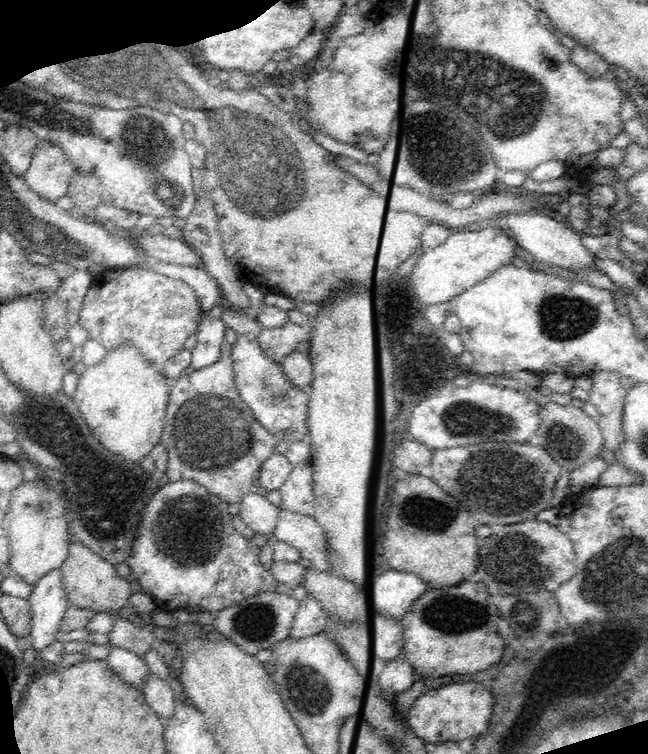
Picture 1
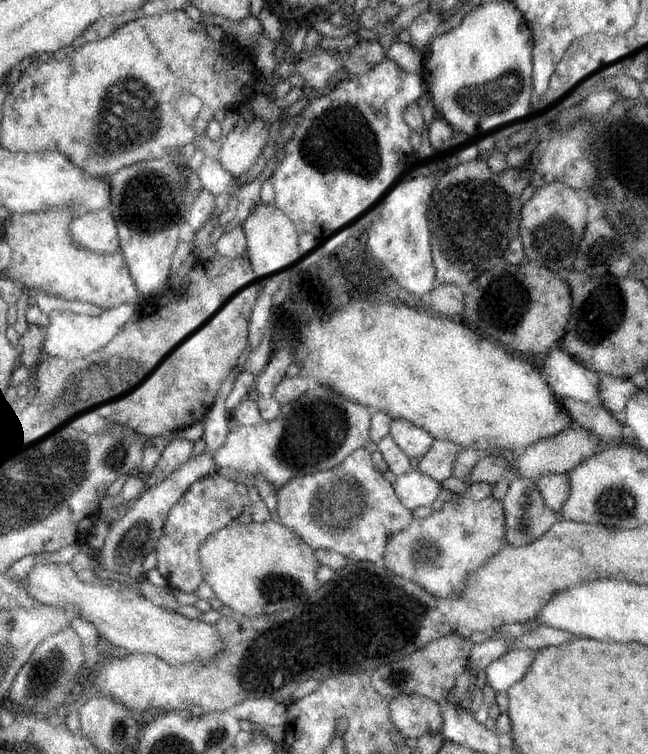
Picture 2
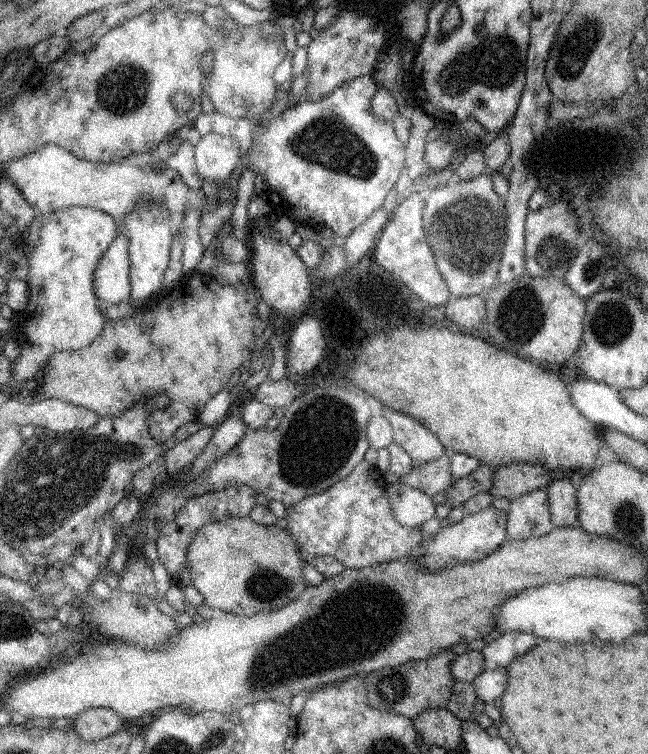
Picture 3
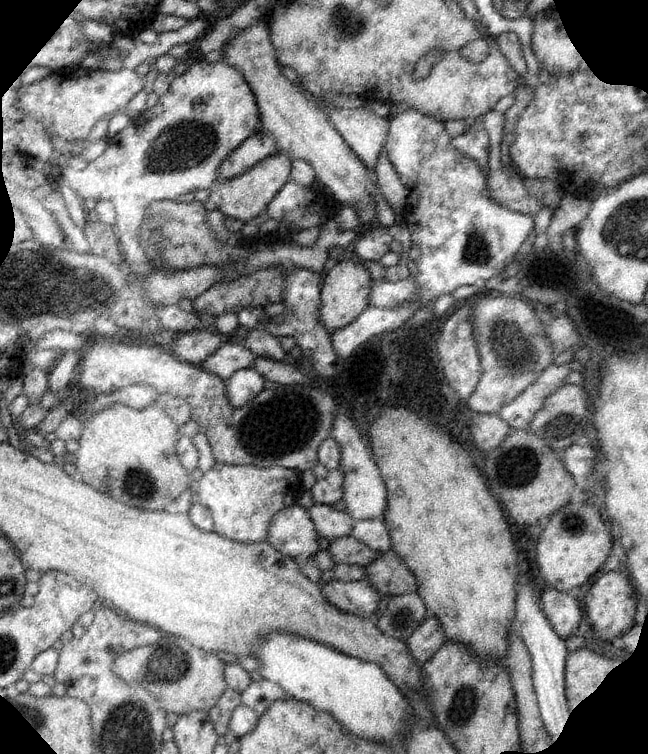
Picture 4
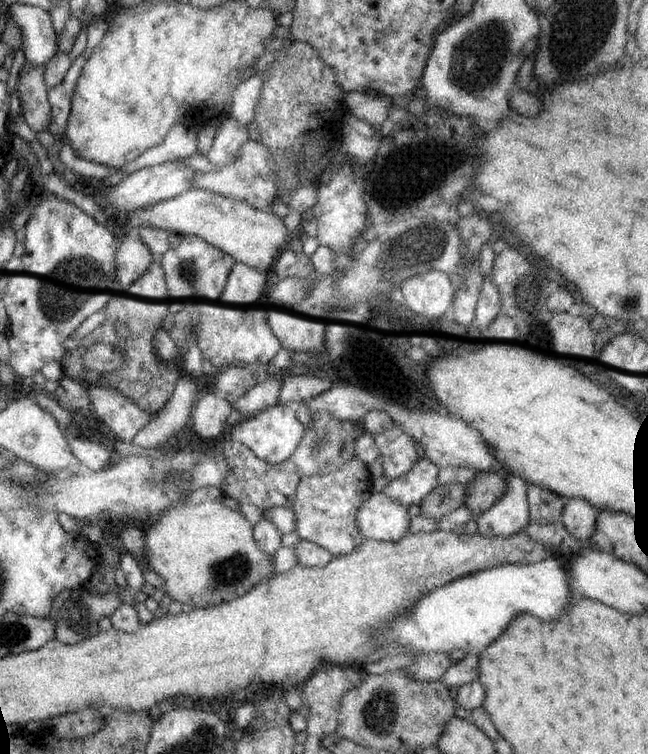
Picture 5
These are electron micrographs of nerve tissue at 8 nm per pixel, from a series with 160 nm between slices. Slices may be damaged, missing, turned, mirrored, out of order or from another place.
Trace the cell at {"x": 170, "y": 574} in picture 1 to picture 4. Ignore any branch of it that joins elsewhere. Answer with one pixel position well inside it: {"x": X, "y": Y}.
{"x": 360, "y": 598}

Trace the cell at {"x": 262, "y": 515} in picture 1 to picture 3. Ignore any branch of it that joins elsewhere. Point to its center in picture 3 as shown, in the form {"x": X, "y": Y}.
{"x": 411, "y": 508}

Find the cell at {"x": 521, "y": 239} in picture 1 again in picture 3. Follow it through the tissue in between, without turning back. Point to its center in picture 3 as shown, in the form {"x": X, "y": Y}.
{"x": 215, "y": 155}

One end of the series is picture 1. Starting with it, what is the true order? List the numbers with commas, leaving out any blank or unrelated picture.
1, 2, 3, 4, 5

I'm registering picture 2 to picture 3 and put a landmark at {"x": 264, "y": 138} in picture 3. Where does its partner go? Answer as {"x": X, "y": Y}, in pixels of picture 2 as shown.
{"x": 269, "y": 146}

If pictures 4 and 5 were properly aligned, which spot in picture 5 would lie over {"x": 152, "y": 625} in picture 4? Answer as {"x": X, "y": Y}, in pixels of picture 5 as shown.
{"x": 349, "y": 676}

